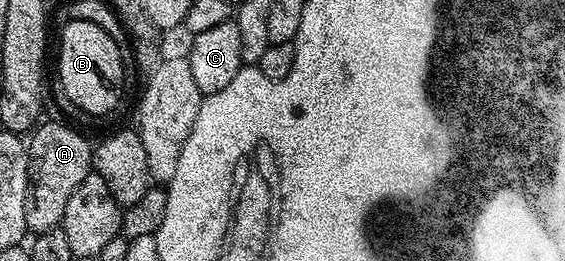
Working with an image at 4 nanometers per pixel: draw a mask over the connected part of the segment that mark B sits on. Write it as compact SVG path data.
M70 18L62 26L62 39L58 42L58 82L66 93L66 98L78 110L86 114L110 114L118 106L122 98L122 89L128 85L124 72L126 61L120 56L120 48L116 48L116 40L104 32L96 24L86 18Z

